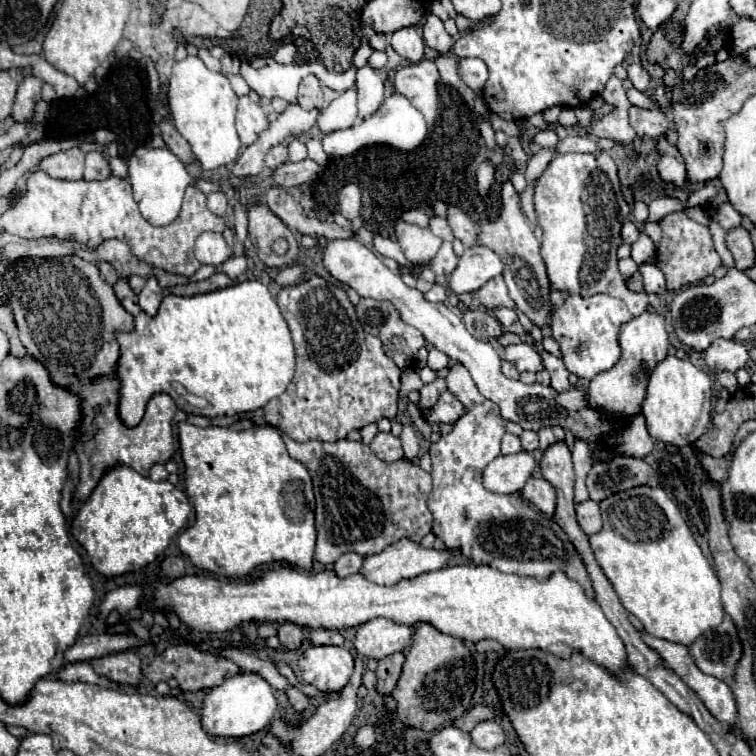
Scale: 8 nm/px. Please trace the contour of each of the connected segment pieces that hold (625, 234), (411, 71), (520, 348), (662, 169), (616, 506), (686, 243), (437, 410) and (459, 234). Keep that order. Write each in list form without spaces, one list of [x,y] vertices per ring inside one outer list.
[[[626,221],[622,227],[622,243],[632,245],[638,239],[638,235],[640,235],[640,227],[634,221]]]
[[[428,59],[414,63],[414,67],[400,67],[394,77],[394,89],[408,97],[408,101],[424,113],[429,131],[433,129],[438,115],[438,79],[440,73],[436,69],[436,63]]]
[[[518,343],[518,345],[508,345],[504,349],[504,361],[510,361],[518,367],[518,371],[540,371],[542,369],[542,361],[538,357],[538,353],[526,345],[526,343]]]
[[[664,155],[658,165],[656,165],[658,173],[660,173],[660,179],[664,183],[686,183],[686,167],[680,159],[676,157],[668,157]]]
[[[648,485],[634,487],[600,501],[600,507],[604,527],[600,533],[590,537],[596,561],[604,569],[606,577],[612,581],[624,609],[636,615],[650,635],[688,647],[704,631],[720,625],[720,621],[724,619],[720,581],[708,559],[704,557],[700,545],[696,543],[688,523],[680,515],[680,509],[664,493],[664,489],[652,489]]]
[[[670,213],[660,221],[662,227],[662,241],[656,247],[656,265],[666,275],[666,287],[670,291],[680,291],[688,285],[700,283],[706,275],[710,275],[718,265],[722,265],[714,243],[710,229],[706,225],[700,225],[692,221],[686,213]]]
[[[446,391],[446,393],[440,395],[440,399],[436,401],[436,405],[432,405],[432,409],[428,409],[428,413],[424,413],[424,419],[430,425],[454,423],[462,413],[464,413],[462,403],[452,393]]]
[[[448,205],[448,225],[454,233],[456,239],[460,239],[464,243],[464,247],[472,247],[476,245],[476,233],[478,233],[478,225],[456,205]]]

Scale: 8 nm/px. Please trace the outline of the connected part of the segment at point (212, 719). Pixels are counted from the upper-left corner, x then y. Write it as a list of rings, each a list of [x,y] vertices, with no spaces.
[[[238,673],[210,689],[200,707],[202,729],[212,737],[246,737],[270,725],[276,711],[272,687],[256,673]]]

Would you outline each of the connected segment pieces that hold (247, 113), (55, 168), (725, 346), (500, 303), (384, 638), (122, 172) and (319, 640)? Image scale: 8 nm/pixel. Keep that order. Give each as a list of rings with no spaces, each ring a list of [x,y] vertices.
[[[240,97],[238,115],[236,115],[236,129],[238,129],[240,141],[242,141],[244,147],[252,145],[252,141],[256,141],[256,137],[264,129],[268,129],[268,117],[266,117],[266,113],[250,97]]]
[[[74,147],[68,151],[60,151],[56,155],[50,155],[38,163],[38,169],[44,169],[54,179],[68,179],[68,181],[80,181],[84,171],[84,151]]]
[[[716,339],[704,351],[704,361],[708,369],[712,369],[714,373],[722,373],[722,371],[736,373],[738,369],[746,367],[748,359],[750,359],[748,347],[734,339]]]
[[[494,277],[490,279],[480,291],[478,291],[478,297],[482,301],[482,305],[486,305],[488,309],[494,309],[494,307],[514,307],[514,301],[510,299],[508,295],[508,289],[506,289],[506,283],[504,283],[504,277]]]
[[[376,617],[358,627],[354,647],[358,655],[382,659],[412,645],[412,629],[386,617]]]
[[[110,157],[110,169],[112,169],[112,175],[114,177],[120,177],[120,179],[126,179],[128,177],[128,165],[124,159],[112,159]]]
[[[314,629],[310,633],[312,645],[344,645],[344,637],[336,629]]]

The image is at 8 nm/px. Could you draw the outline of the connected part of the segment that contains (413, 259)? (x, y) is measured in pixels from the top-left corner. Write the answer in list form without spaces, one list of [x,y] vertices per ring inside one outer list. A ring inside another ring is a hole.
[[[396,221],[394,225],[394,235],[396,241],[400,243],[406,259],[410,263],[428,263],[440,249],[442,239],[436,237],[430,229],[410,225],[404,221]]]

